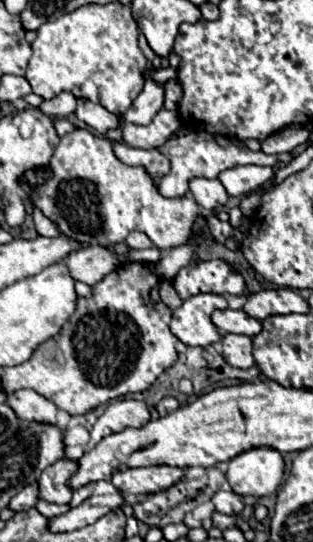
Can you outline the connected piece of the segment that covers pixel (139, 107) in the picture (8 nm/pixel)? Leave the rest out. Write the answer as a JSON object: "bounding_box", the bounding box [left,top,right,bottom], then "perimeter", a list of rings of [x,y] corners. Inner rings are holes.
{"bounding_box":[122,72,164,124],"perimeter":[[[144,72],[144,88],[134,100],[132,108],[122,116],[126,122],[148,124],[164,104],[164,86],[154,82],[148,72]]]}

